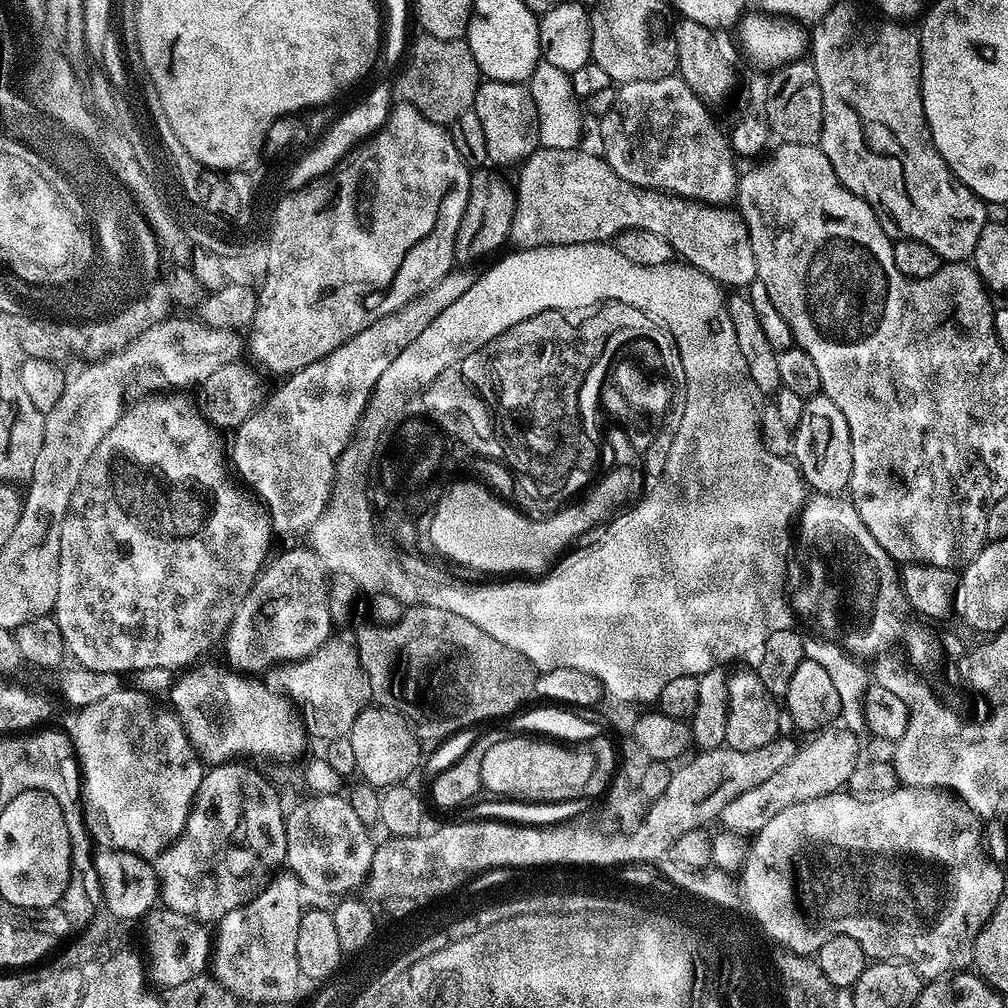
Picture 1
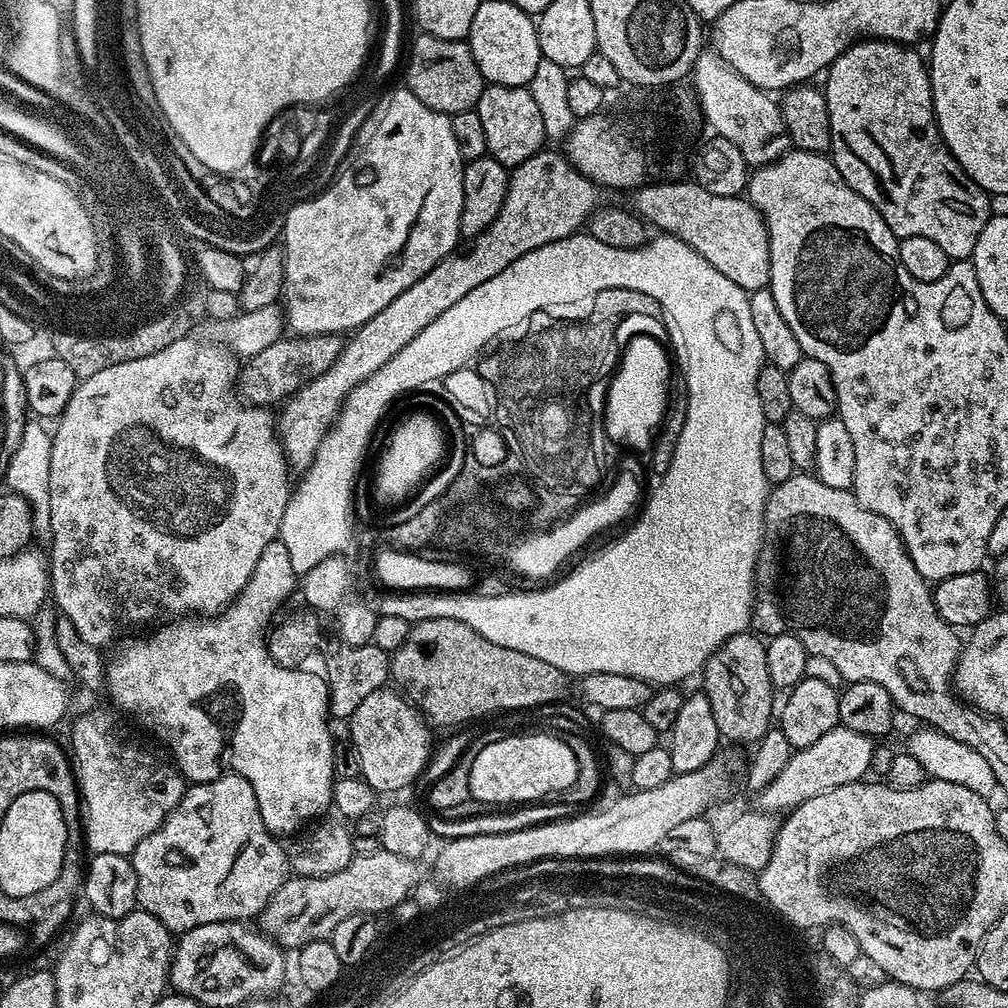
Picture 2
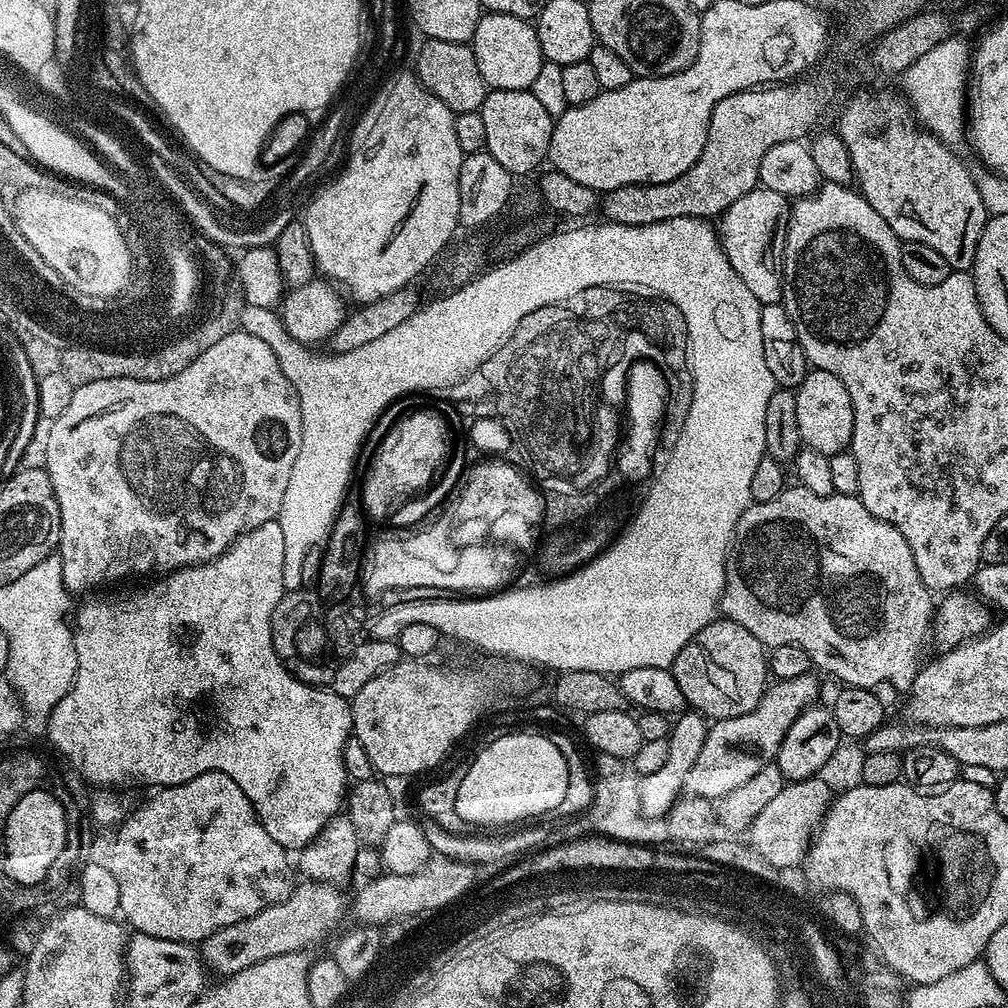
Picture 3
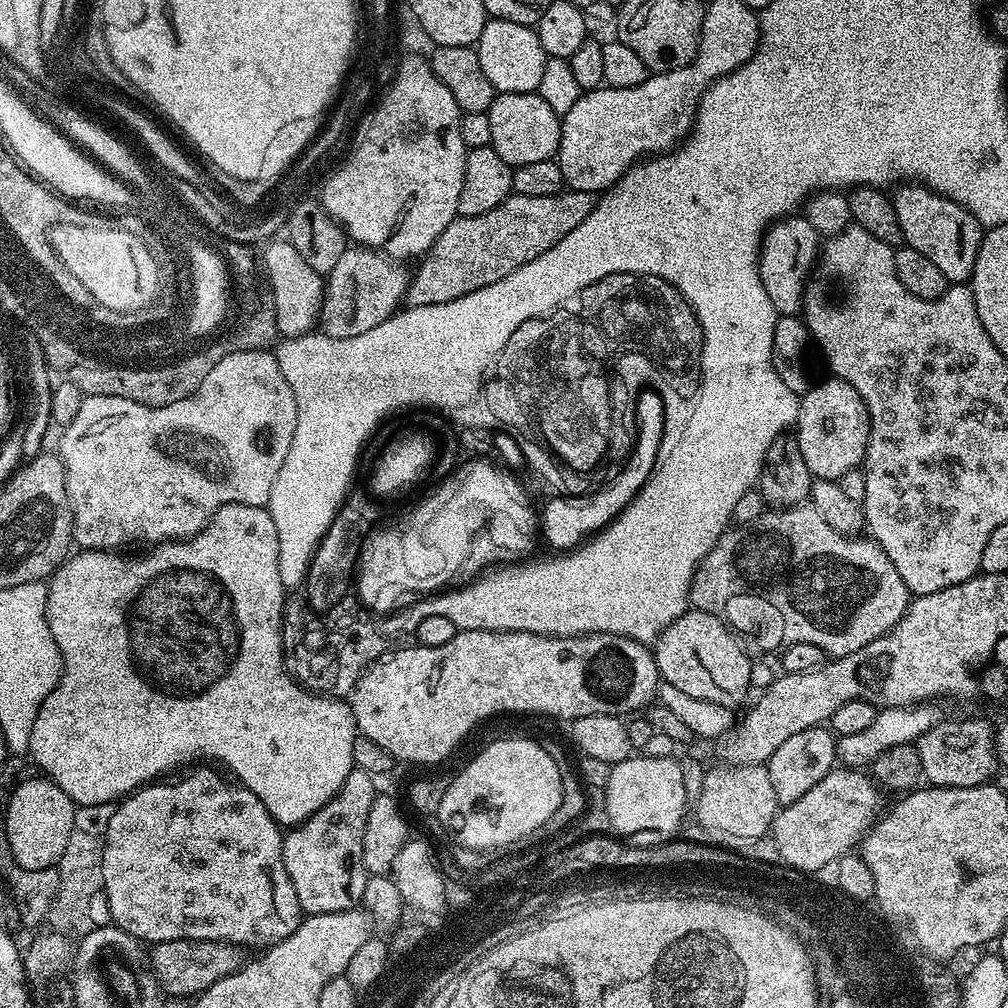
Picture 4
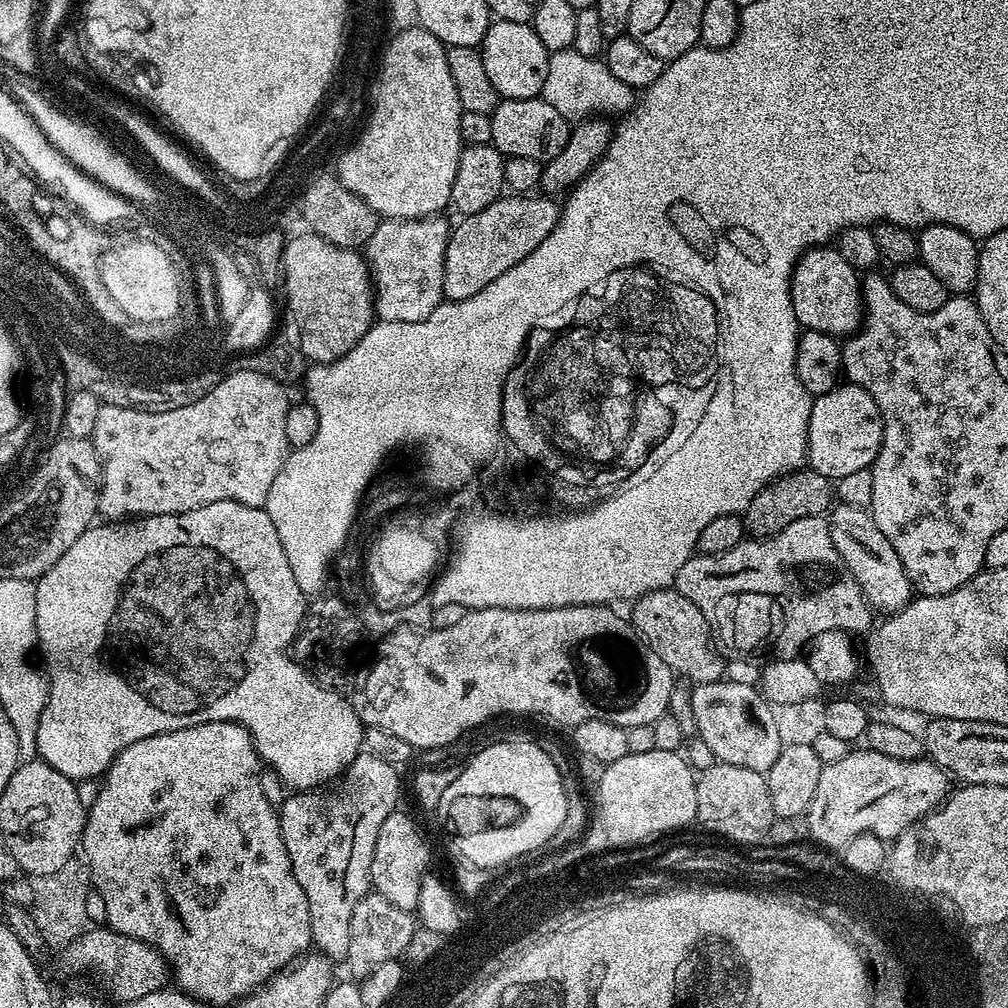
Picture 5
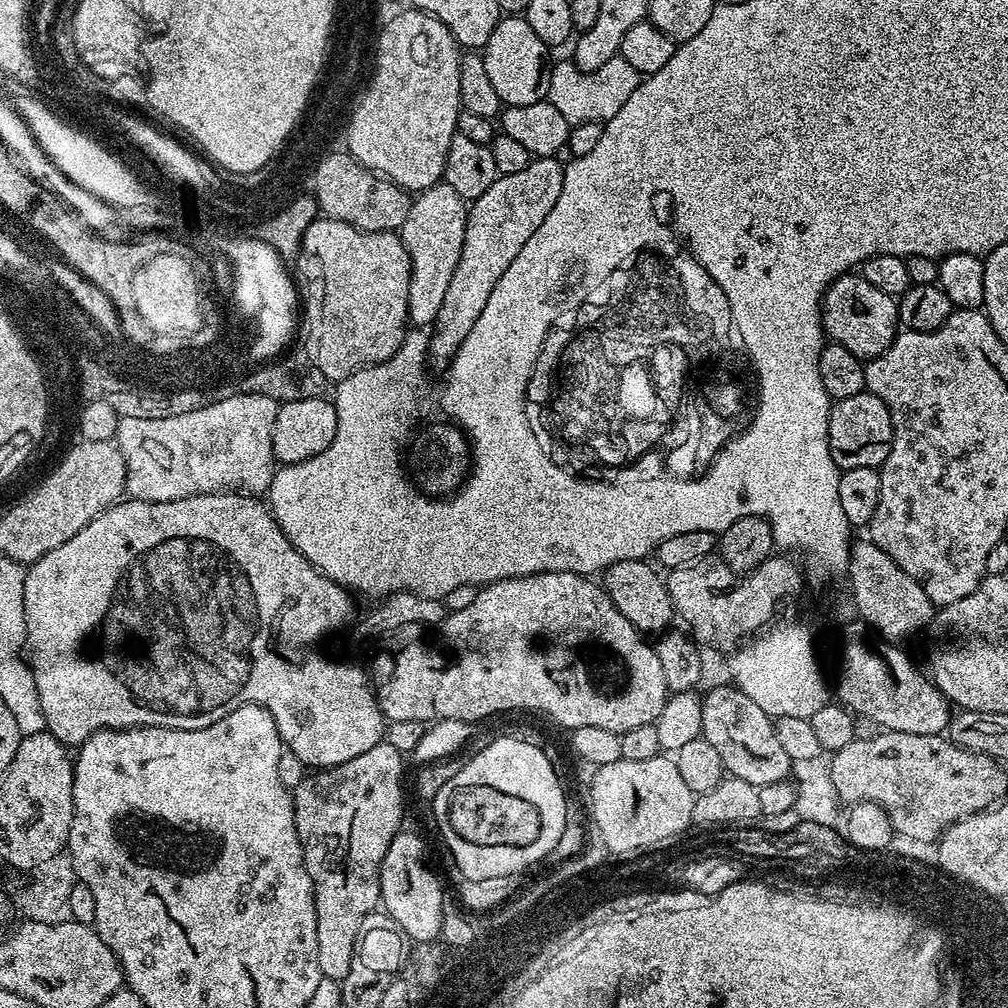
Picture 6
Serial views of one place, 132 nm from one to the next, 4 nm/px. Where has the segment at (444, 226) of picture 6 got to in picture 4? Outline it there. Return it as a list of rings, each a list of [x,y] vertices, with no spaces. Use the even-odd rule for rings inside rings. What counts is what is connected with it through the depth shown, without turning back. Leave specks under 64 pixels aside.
[[[363,246],[345,247],[344,253],[334,262],[334,270],[326,274],[324,302],[320,305],[319,331],[330,338],[354,338],[358,334],[366,334],[366,330],[374,330],[386,318],[390,318],[405,303],[408,295],[410,272],[403,263],[397,262],[384,255],[383,252]]]

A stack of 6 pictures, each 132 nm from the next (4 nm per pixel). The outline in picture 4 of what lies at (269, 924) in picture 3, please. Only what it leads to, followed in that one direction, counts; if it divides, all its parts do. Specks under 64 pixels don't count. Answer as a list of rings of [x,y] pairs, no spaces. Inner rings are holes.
[[[161,940],[150,948],[150,967],[161,989],[172,996],[195,998],[214,982],[234,974],[246,963],[246,956],[237,945],[221,940]]]

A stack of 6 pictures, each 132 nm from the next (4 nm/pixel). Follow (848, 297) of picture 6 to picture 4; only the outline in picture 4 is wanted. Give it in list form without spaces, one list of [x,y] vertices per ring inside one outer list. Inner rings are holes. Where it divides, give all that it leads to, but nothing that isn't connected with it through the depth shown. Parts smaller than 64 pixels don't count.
[[[793,214],[777,220],[764,233],[760,245],[760,277],[774,310],[780,316],[795,316],[801,311],[806,272],[800,268],[815,268],[821,247],[820,233],[814,230],[804,214]]]

